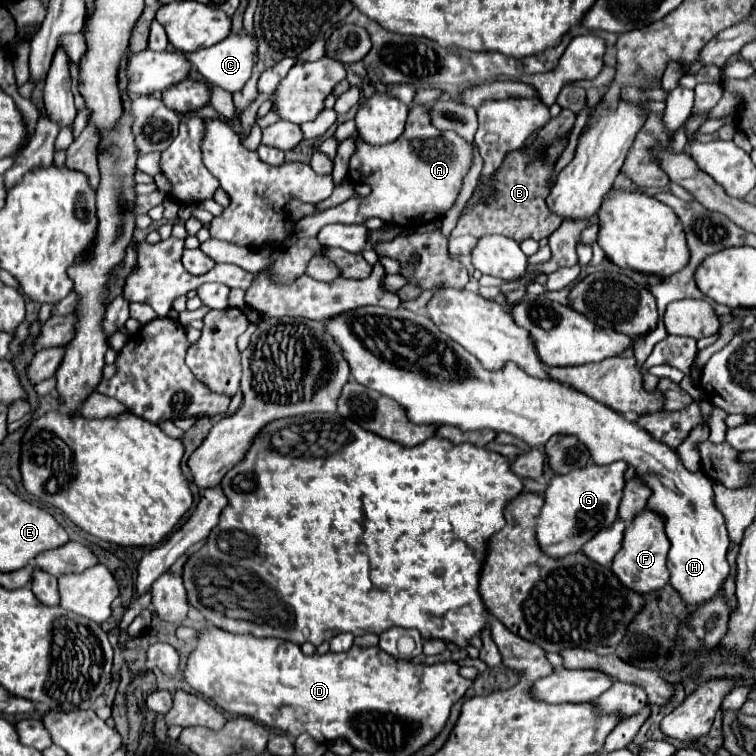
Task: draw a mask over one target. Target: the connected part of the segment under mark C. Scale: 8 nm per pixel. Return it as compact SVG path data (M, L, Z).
M243 31L241 35L227 37L213 47L187 53L185 59L189 59L189 63L207 81L235 93L243 89L245 81L251 77L255 47L257 41Z

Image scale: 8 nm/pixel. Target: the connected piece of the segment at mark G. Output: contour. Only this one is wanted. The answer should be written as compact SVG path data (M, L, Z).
M615 461L611 465L589 463L565 475L555 475L545 491L545 505L537 517L537 539L545 553L567 557L577 553L601 527L609 527L619 517L619 503L625 489L627 463Z

